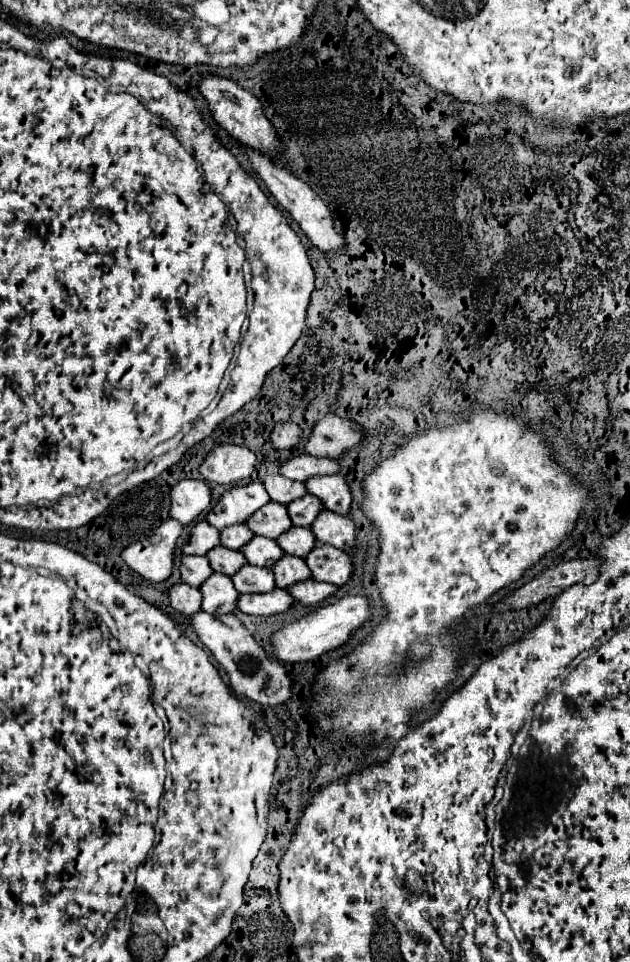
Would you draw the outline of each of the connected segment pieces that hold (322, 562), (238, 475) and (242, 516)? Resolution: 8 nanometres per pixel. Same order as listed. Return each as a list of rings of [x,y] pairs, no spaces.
[[[316,545],[308,553],[306,563],[316,581],[326,581],[326,583],[332,583],[338,587],[348,583],[354,573],[350,555],[344,555],[344,551],[332,547],[332,545]]]
[[[220,445],[208,453],[200,473],[206,481],[232,485],[252,475],[256,467],[256,455],[248,447]]]
[[[254,481],[244,487],[234,487],[226,491],[220,497],[220,501],[208,511],[206,521],[216,529],[246,523],[248,517],[256,513],[260,507],[264,507],[268,501],[270,501],[270,495],[266,493],[260,481]]]

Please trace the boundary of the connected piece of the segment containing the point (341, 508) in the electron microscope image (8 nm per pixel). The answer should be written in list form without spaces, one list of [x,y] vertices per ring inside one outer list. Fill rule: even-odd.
[[[328,475],[328,477],[312,477],[306,481],[308,493],[322,499],[328,511],[338,515],[348,515],[352,505],[352,493],[342,475]]]

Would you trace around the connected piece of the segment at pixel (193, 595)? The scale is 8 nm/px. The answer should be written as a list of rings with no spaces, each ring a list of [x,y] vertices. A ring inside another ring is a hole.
[[[186,583],[174,585],[168,591],[168,597],[170,597],[170,605],[184,615],[194,615],[202,611],[202,595],[196,587],[190,587]]]

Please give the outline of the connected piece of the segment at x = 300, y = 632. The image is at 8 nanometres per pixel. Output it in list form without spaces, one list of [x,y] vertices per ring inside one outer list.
[[[348,595],[340,599],[334,605],[320,607],[318,611],[294,621],[292,625],[282,627],[272,635],[272,649],[274,659],[282,663],[304,663],[304,661],[318,661],[322,655],[342,647],[348,643],[348,639],[354,635],[356,629],[360,629],[368,619],[370,613],[370,601],[364,595]]]

